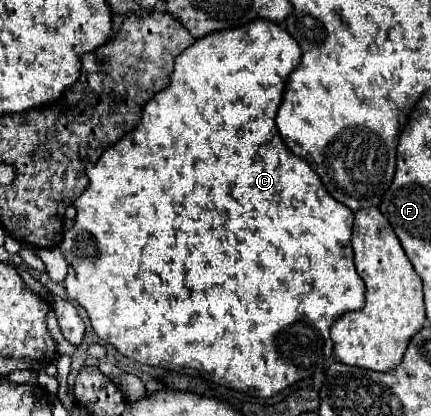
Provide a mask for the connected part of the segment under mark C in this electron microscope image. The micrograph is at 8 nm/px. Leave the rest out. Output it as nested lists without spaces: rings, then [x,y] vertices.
[[[255,19],[245,27],[225,29],[195,39],[195,43],[175,59],[169,87],[143,105],[139,123],[117,143],[107,147],[99,161],[85,171],[89,185],[73,203],[77,209],[75,225],[71,235],[63,235],[59,243],[59,249],[65,251],[71,265],[63,285],[69,299],[85,307],[95,333],[125,357],[177,373],[199,374],[210,383],[237,391],[255,387],[263,397],[271,397],[291,383],[311,377],[313,371],[325,369],[333,355],[333,341],[329,337],[331,323],[345,311],[357,311],[365,305],[365,285],[351,261],[353,213],[327,193],[319,175],[305,159],[293,155],[289,147],[285,147],[275,127],[275,115],[287,75],[299,65],[299,59],[301,49],[297,41],[269,19]]]

